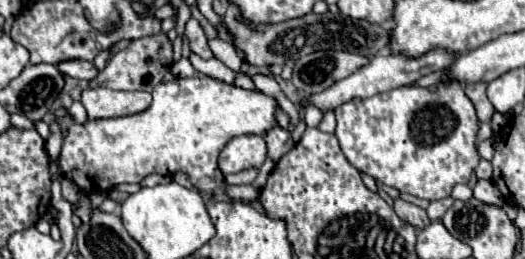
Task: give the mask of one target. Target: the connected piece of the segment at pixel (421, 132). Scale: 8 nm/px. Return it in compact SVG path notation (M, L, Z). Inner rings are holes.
M441 82L433 88L401 86L367 100L343 104L335 110L335 116L335 136L345 158L359 172L399 192L441 200L451 194L453 184L467 184L477 168L475 136L479 122L475 120L475 106L457 82Z

